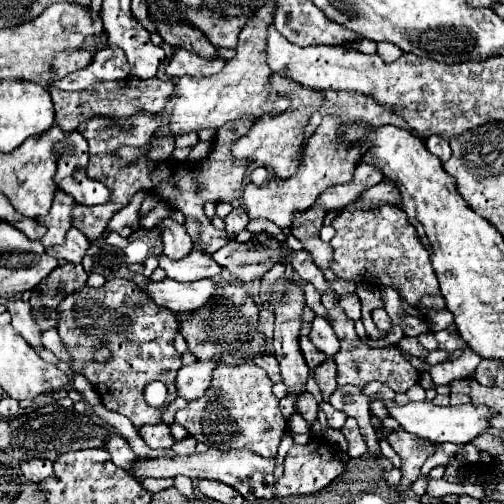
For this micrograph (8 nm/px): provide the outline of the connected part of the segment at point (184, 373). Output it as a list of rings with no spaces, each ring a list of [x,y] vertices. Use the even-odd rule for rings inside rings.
[[[195,360],[189,366],[181,366],[177,372],[177,392],[185,400],[195,400],[211,384],[211,372],[217,364],[213,360]]]

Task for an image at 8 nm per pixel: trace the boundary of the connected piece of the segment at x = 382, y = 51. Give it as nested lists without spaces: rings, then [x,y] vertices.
[[[377,44],[377,52],[379,52],[379,56],[383,58],[383,60],[387,60],[387,62],[393,62],[393,60],[397,60],[403,52],[399,50],[399,48],[395,48],[393,44]]]

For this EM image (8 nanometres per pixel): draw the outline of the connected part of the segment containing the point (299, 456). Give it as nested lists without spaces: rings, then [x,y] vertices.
[[[311,436],[309,444],[299,446],[295,444],[287,456],[285,456],[285,472],[275,484],[277,496],[289,496],[289,494],[315,494],[323,490],[333,478],[337,478],[343,472],[343,464],[335,456],[335,448],[329,446],[323,436]]]

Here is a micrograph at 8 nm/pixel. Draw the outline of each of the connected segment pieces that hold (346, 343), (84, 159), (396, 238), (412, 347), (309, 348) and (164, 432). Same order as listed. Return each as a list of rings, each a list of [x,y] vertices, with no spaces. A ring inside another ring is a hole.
[[[325,294],[323,296],[323,306],[327,312],[327,320],[331,322],[341,348],[339,352],[333,356],[335,364],[337,364],[337,384],[355,384],[359,388],[363,388],[367,382],[371,380],[379,380],[385,382],[391,390],[395,392],[407,392],[413,384],[419,382],[419,372],[401,356],[401,352],[397,348],[369,348],[355,332],[355,322],[351,318],[347,318],[347,314],[343,312],[343,308],[339,306],[339,300],[335,294]]]
[[[71,132],[67,140],[57,144],[59,152],[59,164],[57,164],[57,186],[71,194],[77,204],[93,206],[93,204],[105,204],[111,200],[109,188],[99,182],[91,180],[87,176],[87,164],[89,164],[88,142],[79,134]]]
[[[379,204],[375,208],[343,210],[331,226],[335,228],[335,236],[329,242],[335,250],[331,270],[341,280],[393,288],[409,306],[417,306],[417,302],[427,294],[439,294],[439,282],[429,262],[429,250],[421,244],[415,228],[397,206]]]
[[[405,336],[405,338],[399,340],[399,348],[403,348],[405,352],[409,352],[409,354],[413,354],[417,358],[423,358],[423,354],[427,354],[427,350],[421,348],[415,338],[409,338],[409,336]]]
[[[301,336],[301,338],[299,338],[299,344],[301,344],[301,352],[303,352],[303,356],[305,356],[305,362],[307,362],[307,366],[309,366],[311,370],[327,358],[323,352],[319,352],[319,350],[313,346],[313,342],[309,340],[309,336]]]
[[[155,424],[155,426],[143,426],[139,430],[141,438],[145,440],[145,444],[149,448],[157,448],[157,450],[163,450],[163,448],[169,448],[175,444],[171,432],[169,432],[169,426],[167,424]]]

